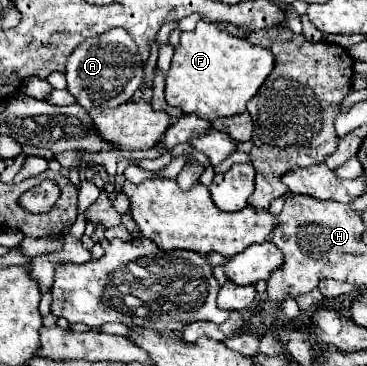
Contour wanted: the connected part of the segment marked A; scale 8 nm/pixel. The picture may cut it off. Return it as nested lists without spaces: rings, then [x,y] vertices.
[[[112,28],[102,36],[84,40],[66,62],[66,90],[76,98],[80,106],[90,108],[114,108],[130,100],[142,82],[142,62],[134,40],[122,30]]]

